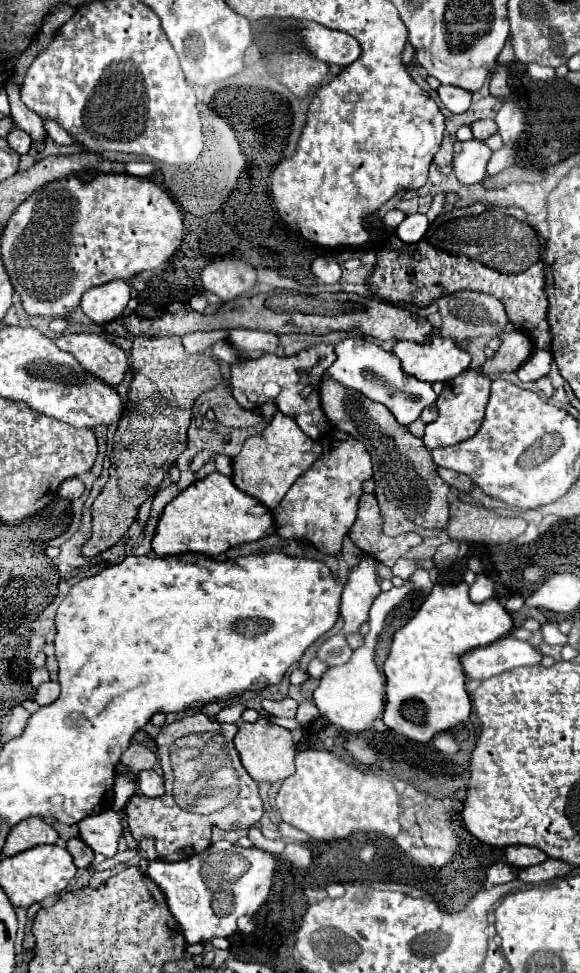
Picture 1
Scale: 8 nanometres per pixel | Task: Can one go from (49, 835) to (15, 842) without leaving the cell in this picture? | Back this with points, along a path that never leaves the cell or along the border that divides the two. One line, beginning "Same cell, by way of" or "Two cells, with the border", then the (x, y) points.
Same cell, by way of (49, 832), (43, 832), (19, 842)

